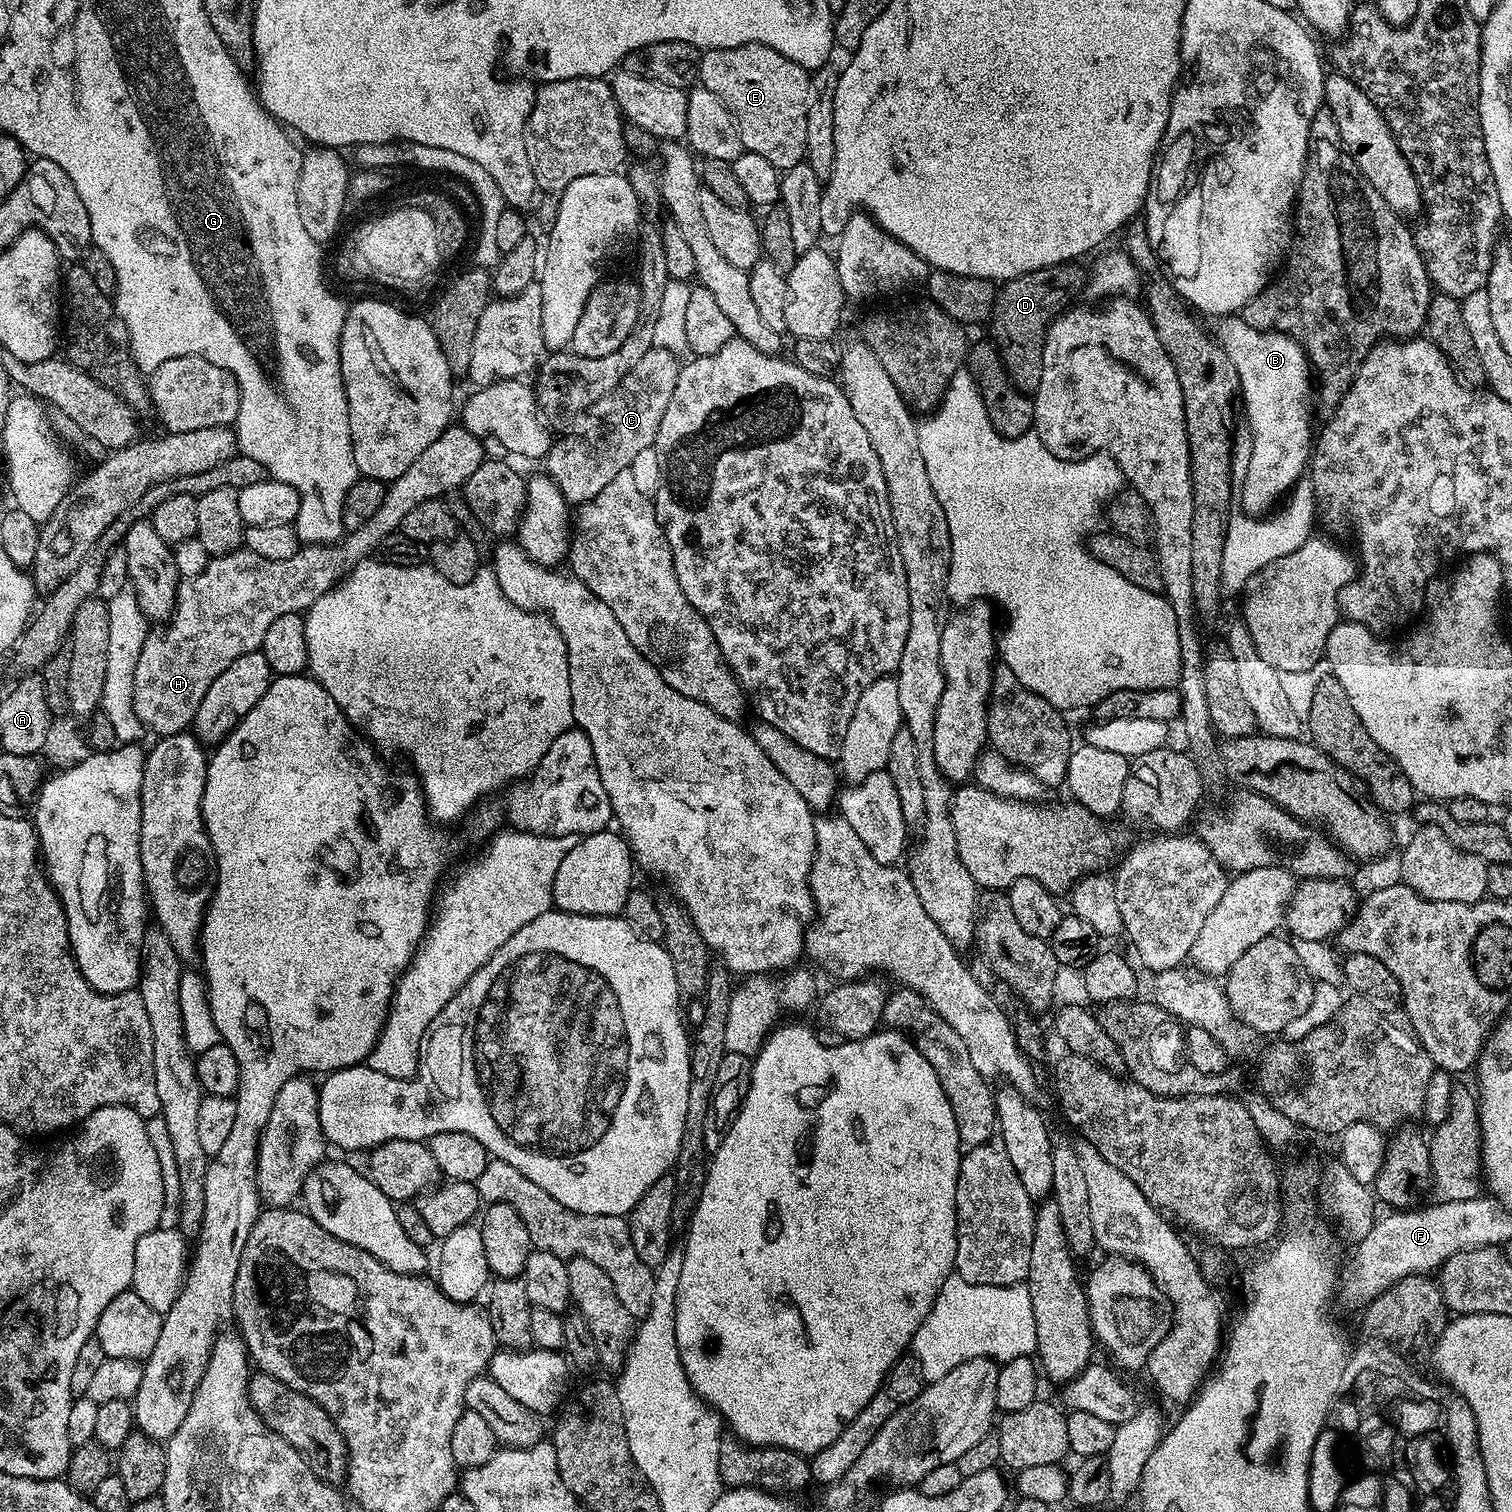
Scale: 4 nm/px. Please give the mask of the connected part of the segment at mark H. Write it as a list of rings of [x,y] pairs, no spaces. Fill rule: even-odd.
[[[463,426],[448,427],[441,436],[434,438],[434,442],[430,442],[430,446],[426,446],[426,450],[422,450],[422,454],[418,454],[418,458],[414,458],[414,466],[410,466],[410,470],[406,470],[406,474],[402,474],[397,480],[391,481],[391,483],[387,485],[384,497],[382,498],[382,506],[378,506],[378,514],[374,514],[374,518],[366,521],[361,528],[351,529],[339,542],[309,544],[301,547],[300,552],[294,554],[294,558],[286,558],[282,562],[274,562],[270,558],[262,558],[262,554],[254,554],[247,550],[225,552],[223,556],[212,556],[200,574],[185,579],[183,583],[179,585],[176,596],[176,606],[170,619],[161,627],[165,628],[162,629],[161,632],[156,632],[156,630],[149,631],[148,637],[145,639],[145,644],[142,646],[141,653],[138,656],[137,668],[134,670],[133,712],[144,724],[145,729],[147,729],[149,733],[156,732],[155,735],[157,737],[173,736],[175,732],[185,731],[185,729],[195,721],[198,706],[202,702],[202,698],[206,698],[206,690],[210,690],[210,682],[214,682],[214,678],[218,678],[218,674],[222,674],[222,670],[226,670],[231,666],[239,656],[261,651],[264,647],[266,630],[270,630],[270,622],[274,622],[274,618],[282,618],[282,614],[290,614],[291,612],[303,613],[311,604],[318,602],[318,598],[322,598],[324,592],[328,592],[336,587],[341,580],[345,579],[346,573],[351,570],[359,560],[371,557],[373,553],[379,549],[383,540],[393,535],[393,533],[399,529],[402,518],[406,518],[406,514],[410,514],[410,510],[414,510],[414,506],[418,506],[418,502],[439,500],[452,494],[447,494],[447,492],[452,492],[455,488],[456,491],[463,489],[464,483],[470,478],[470,474],[474,474],[474,470],[478,470],[478,466],[486,458],[484,444],[485,441],[481,439],[481,437],[475,436],[469,428]]]

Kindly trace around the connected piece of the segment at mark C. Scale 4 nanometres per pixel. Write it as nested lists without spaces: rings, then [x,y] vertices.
[[[653,346],[646,350],[634,370],[579,417],[580,425],[553,443],[546,457],[546,472],[562,490],[569,506],[590,502],[594,494],[606,487],[606,482],[631,469],[636,455],[655,445],[662,414],[666,414],[666,406],[670,406],[674,398],[674,386],[678,386],[682,364],[676,360],[679,360],[677,353],[665,348]]]

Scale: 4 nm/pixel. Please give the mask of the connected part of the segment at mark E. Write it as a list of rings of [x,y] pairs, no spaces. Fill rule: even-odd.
[[[765,44],[710,48],[700,57],[699,83],[732,112],[745,149],[762,154],[775,168],[798,166],[806,156],[810,72]]]

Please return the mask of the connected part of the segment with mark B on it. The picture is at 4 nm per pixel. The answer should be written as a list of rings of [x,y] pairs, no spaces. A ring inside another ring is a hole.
[[[1236,314],[1221,319],[1219,324],[1218,343],[1238,370],[1242,400],[1244,396],[1248,403],[1249,418],[1256,420],[1252,424],[1248,467],[1242,477],[1244,485],[1238,488],[1238,504],[1247,515],[1263,517],[1273,511],[1272,503],[1283,492],[1291,493],[1301,483],[1300,475],[1305,475],[1309,467],[1314,428],[1312,432],[1308,399],[1314,396],[1314,372],[1307,352],[1294,337],[1255,328]]]

